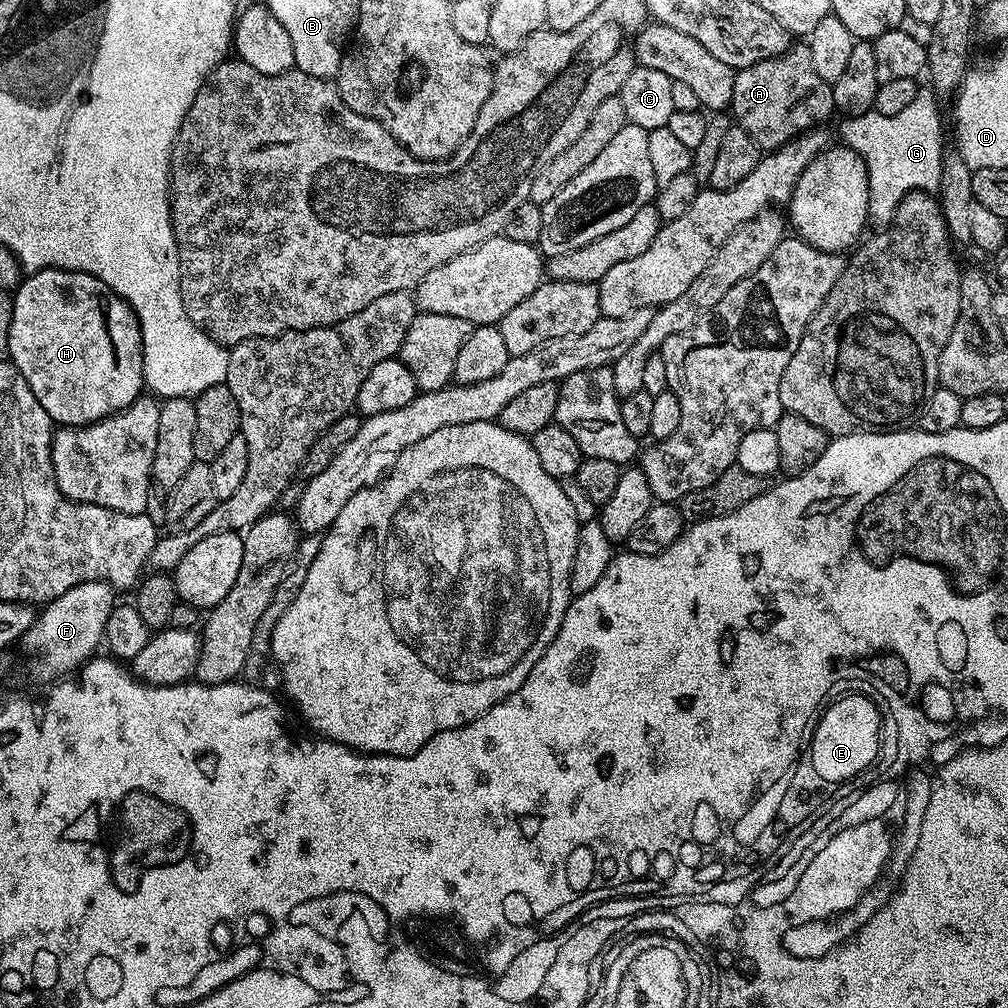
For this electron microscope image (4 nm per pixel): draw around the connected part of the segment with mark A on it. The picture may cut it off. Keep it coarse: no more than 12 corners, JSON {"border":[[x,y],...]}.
{"border":[[807,43],[736,72],[730,112],[762,150],[834,115]]}

